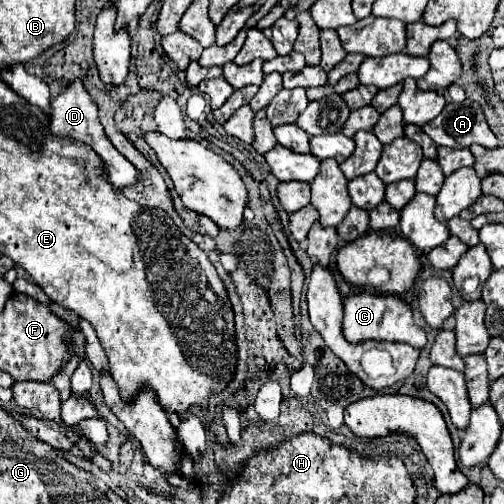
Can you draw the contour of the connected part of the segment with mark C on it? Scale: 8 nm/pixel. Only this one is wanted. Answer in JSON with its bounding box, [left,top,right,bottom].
[342,293,426,349]

